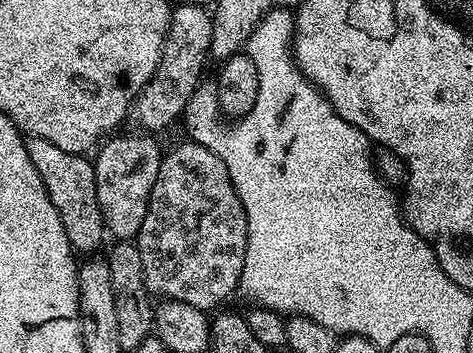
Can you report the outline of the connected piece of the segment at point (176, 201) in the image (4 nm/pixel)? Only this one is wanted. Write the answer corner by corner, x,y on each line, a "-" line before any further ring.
183,141
180,147
173,148
168,155
166,152
159,161
157,181
149,193
145,222
141,224
138,238
147,250
147,282
156,296
163,295
159,297
193,305
204,313
222,308
226,304
223,302
239,291
247,248
245,209
241,205
241,197
237,197
237,189
229,177
227,166
200,143

